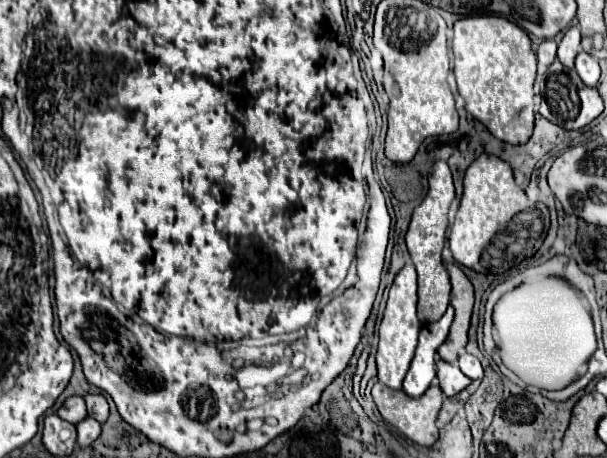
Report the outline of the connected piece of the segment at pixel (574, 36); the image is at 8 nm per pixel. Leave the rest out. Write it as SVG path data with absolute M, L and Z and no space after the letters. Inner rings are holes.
M570 26L562 38L562 42L558 44L558 60L566 66L566 68L574 68L574 58L580 52L580 30L578 26Z

